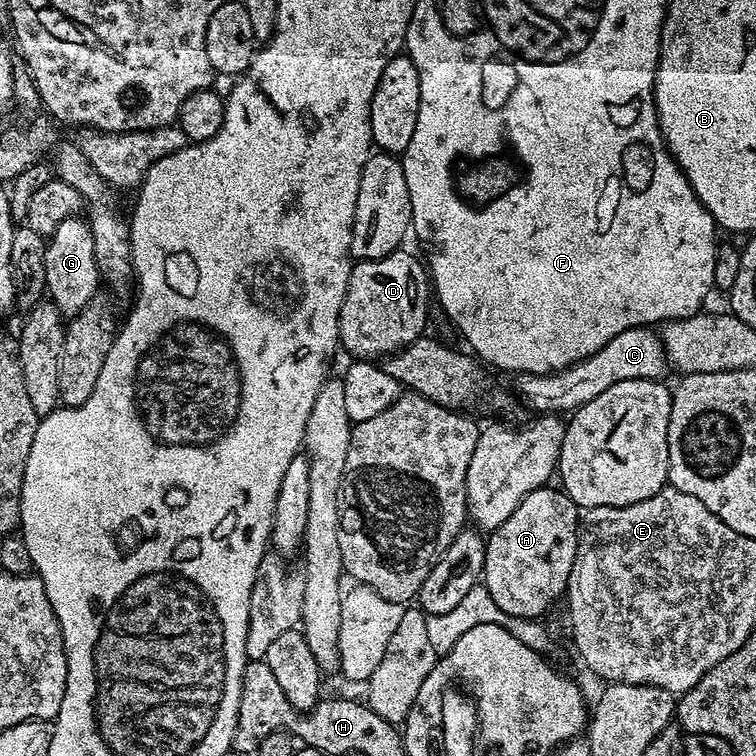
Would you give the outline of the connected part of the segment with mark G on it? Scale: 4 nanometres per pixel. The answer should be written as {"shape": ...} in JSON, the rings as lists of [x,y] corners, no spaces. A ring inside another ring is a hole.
{"shape":[[[73,214],[53,230],[45,246],[45,286],[56,309],[71,318],[80,313],[90,301],[97,299],[96,287],[101,287],[100,271],[94,258],[94,238],[87,219]]]}

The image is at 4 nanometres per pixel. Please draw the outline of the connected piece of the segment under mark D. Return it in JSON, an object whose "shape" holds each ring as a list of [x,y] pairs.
{"shape":[[[397,250],[391,252],[386,258],[378,258],[377,260],[362,260],[352,265],[352,273],[350,274],[350,286],[346,286],[346,298],[342,302],[342,310],[340,311],[340,321],[338,322],[338,330],[340,331],[339,347],[344,348],[352,355],[352,358],[383,358],[391,356],[405,348],[410,342],[414,342],[419,336],[425,335],[428,324],[428,296],[430,300],[430,273],[422,263],[419,255],[411,256],[405,250]]]}

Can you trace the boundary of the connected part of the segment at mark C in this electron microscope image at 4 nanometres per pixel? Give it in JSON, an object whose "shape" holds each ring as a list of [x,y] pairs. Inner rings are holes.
{"shape":[[[651,327],[622,330],[618,338],[610,338],[602,350],[590,354],[585,360],[571,364],[548,376],[539,376],[529,372],[515,377],[515,391],[521,401],[536,414],[571,414],[586,406],[590,398],[598,398],[602,390],[610,390],[614,382],[627,380],[660,380],[666,369],[664,346],[659,335]]]}

